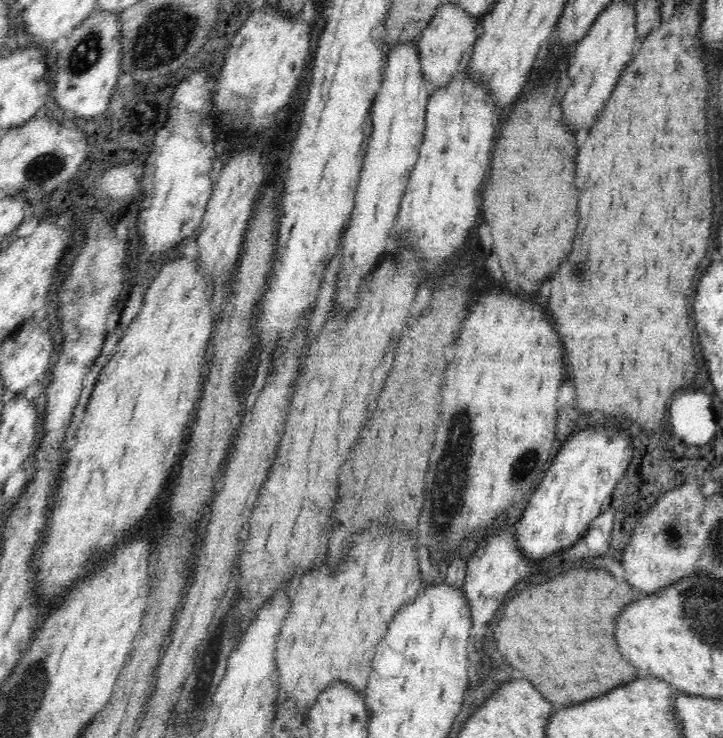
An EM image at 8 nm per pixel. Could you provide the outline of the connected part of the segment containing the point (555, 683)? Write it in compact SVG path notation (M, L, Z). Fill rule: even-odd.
M572 568L550 582L512 592L508 608L500 610L494 628L496 650L516 670L524 672L552 706L572 706L600 696L618 684L636 680L639 670L622 658L614 640L616 614L641 594L628 582L619 582L604 568ZM530 602L540 602L540 606ZM512 604L520 606L522 612L518 616L512 612Z

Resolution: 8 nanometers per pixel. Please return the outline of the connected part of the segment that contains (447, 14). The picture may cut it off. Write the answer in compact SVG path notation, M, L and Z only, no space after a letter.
M458 2L444 3L419 34L416 45L424 80L430 91L446 86L452 77L462 70L462 58L467 58L472 44L477 40L477 21L478 19L463 10Z

